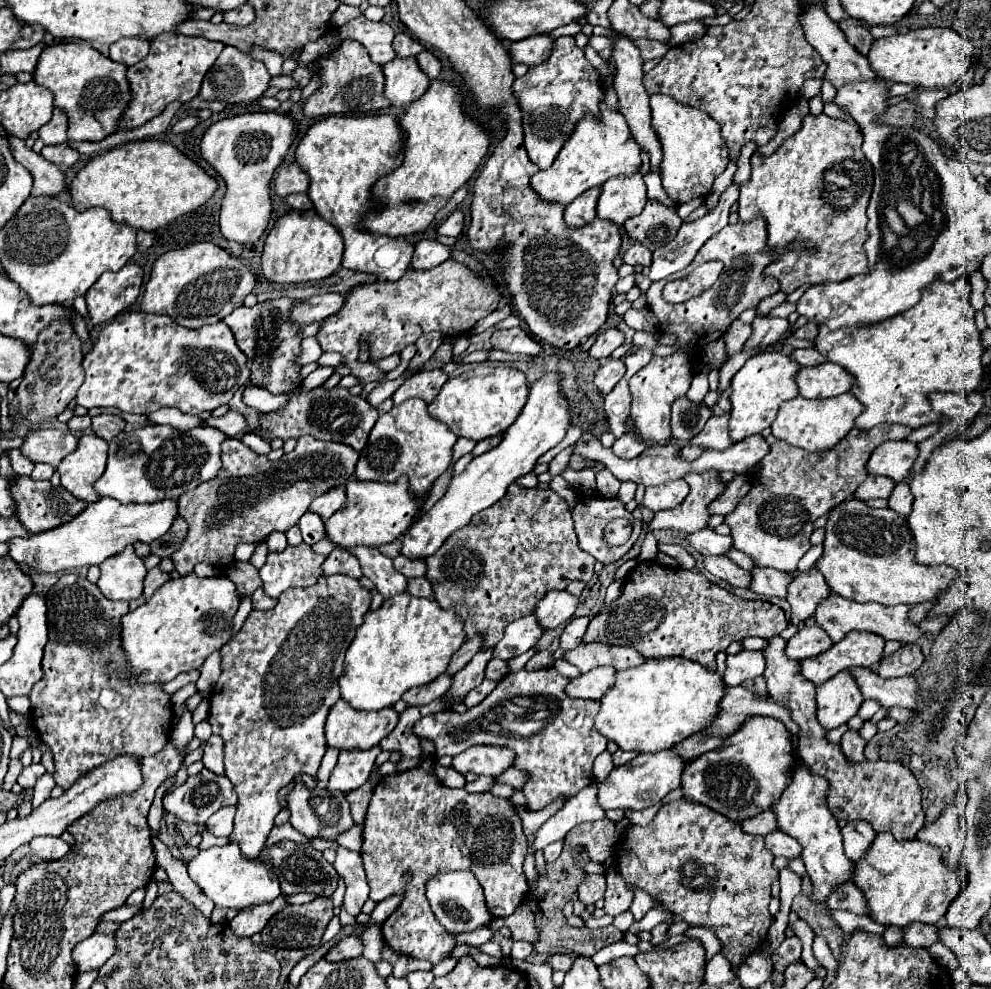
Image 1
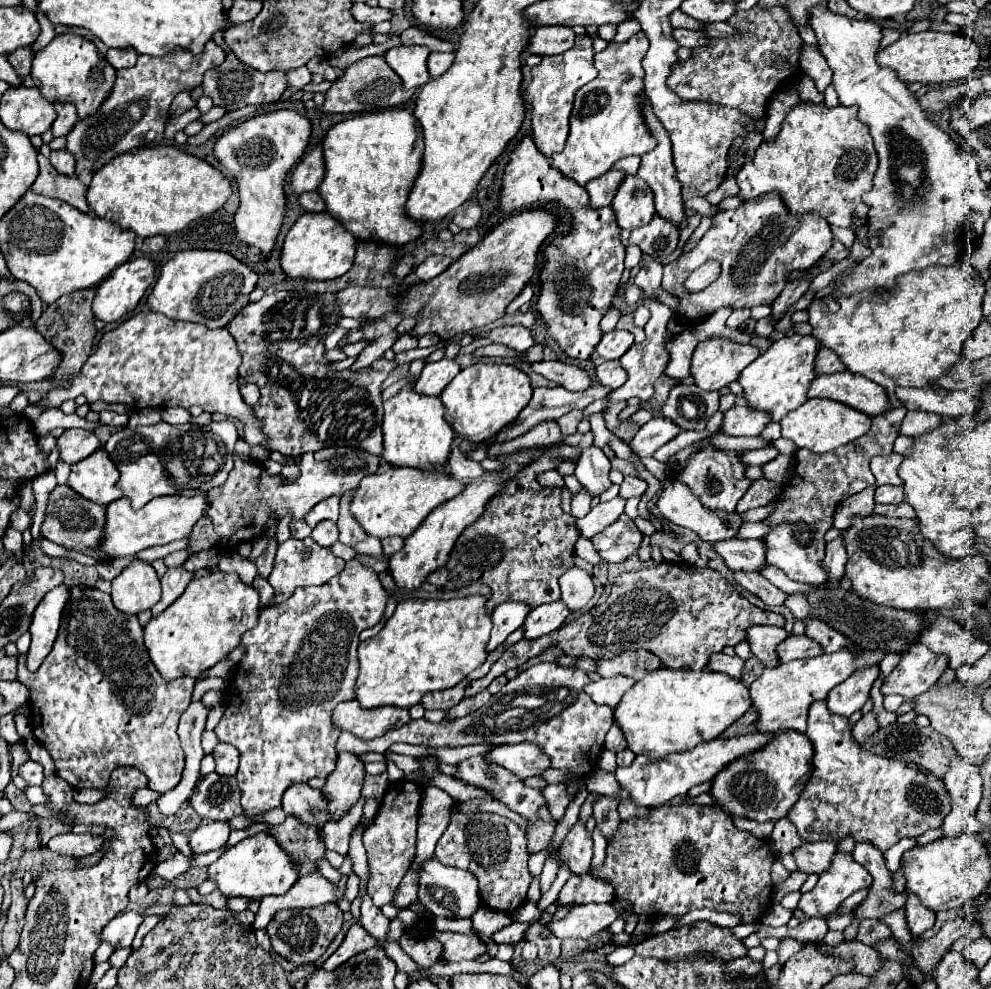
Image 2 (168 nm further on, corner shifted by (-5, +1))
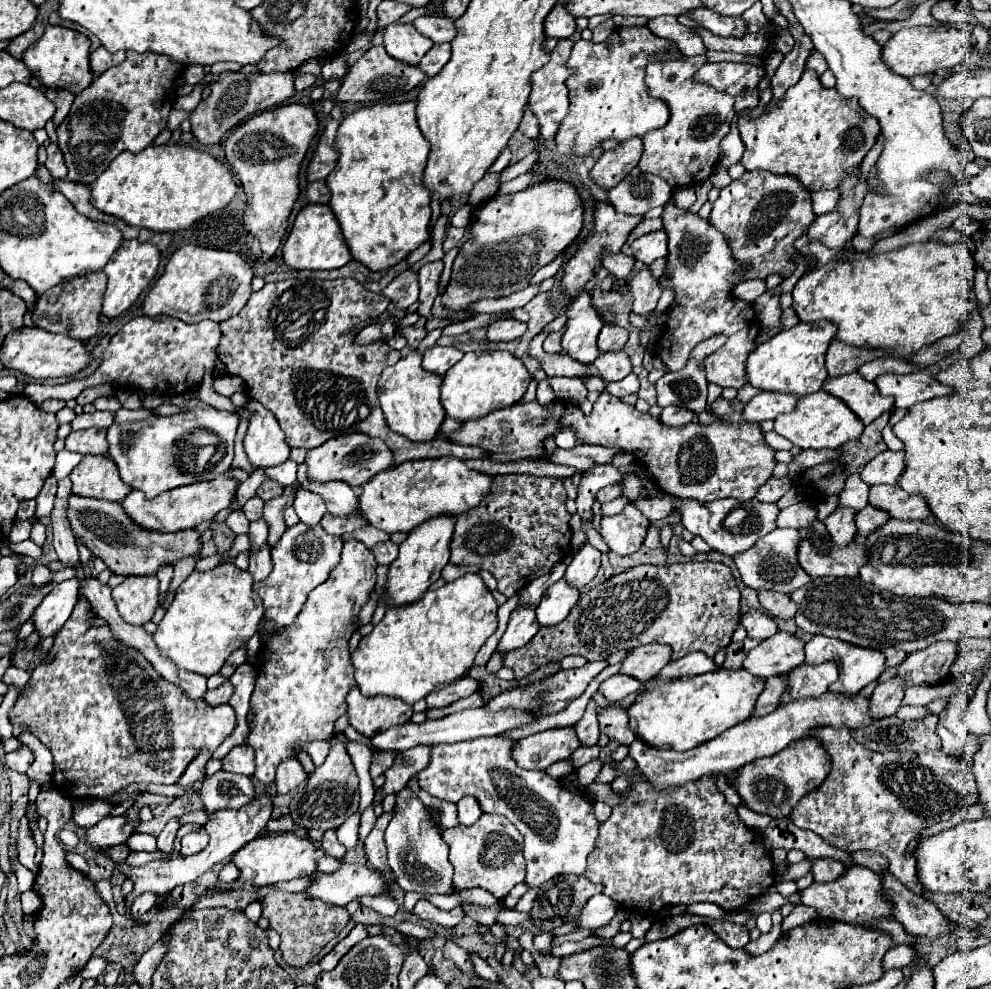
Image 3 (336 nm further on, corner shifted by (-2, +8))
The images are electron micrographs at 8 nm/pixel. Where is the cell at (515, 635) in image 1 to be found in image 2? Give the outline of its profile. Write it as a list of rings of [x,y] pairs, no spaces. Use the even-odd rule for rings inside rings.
[[[560,600],[552,602],[552,604],[542,604],[534,610],[530,610],[528,618],[522,624],[524,638],[534,640],[534,638],[554,632],[568,618],[568,614],[570,614],[568,608]]]

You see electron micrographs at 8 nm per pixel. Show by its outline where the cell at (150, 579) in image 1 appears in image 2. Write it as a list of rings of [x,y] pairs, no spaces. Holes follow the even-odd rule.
[[[168,568],[166,574],[160,578],[162,584],[162,596],[160,602],[156,602],[156,606],[152,608],[152,614],[160,614],[162,610],[166,610],[188,586],[188,582],[192,580],[192,572],[186,572],[184,568]]]

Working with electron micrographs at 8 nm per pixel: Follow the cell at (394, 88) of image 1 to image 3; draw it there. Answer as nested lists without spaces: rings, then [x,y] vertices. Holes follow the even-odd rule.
[[[391,23],[383,33],[385,49],[391,57],[419,65],[421,57],[433,47],[433,41],[415,31],[413,23]]]

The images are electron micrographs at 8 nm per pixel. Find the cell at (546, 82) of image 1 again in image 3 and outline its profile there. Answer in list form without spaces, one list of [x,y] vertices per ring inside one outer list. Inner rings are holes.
[[[559,39],[557,47],[551,53],[551,59],[545,67],[533,73],[533,91],[529,97],[529,105],[539,119],[541,125],[541,137],[551,139],[557,133],[557,127],[561,125],[563,117],[567,115],[569,99],[567,99],[567,87],[565,79],[569,75],[569,69],[565,61],[571,53],[571,39]]]

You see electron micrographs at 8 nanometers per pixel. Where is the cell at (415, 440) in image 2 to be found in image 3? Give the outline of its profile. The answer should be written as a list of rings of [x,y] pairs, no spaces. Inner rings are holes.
[[[413,351],[407,357],[401,357],[395,365],[391,365],[383,371],[379,385],[377,385],[377,397],[379,397],[379,403],[385,413],[389,429],[411,441],[435,439],[435,435],[445,419],[445,409],[439,401],[443,377],[437,373],[425,371],[421,367],[421,357],[423,355],[419,351]]]

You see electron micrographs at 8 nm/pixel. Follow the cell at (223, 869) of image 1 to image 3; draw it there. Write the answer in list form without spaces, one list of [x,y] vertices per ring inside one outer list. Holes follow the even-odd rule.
[[[283,831],[283,833],[267,833],[253,839],[245,847],[241,847],[241,851],[237,851],[231,861],[241,869],[237,881],[251,885],[275,885],[281,881],[291,881],[295,877],[313,875],[321,855],[323,853],[307,837]]]

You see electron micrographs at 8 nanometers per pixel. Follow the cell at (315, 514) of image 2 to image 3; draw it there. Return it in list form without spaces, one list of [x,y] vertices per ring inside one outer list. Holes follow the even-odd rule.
[[[305,489],[297,491],[293,509],[299,515],[301,523],[305,523],[305,525],[317,525],[323,519],[323,515],[327,513],[323,499],[319,499],[315,493],[305,491]]]

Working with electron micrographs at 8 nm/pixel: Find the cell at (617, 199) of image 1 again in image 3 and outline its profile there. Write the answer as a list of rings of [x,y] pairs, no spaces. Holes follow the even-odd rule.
[[[635,167],[619,185],[609,189],[609,201],[615,211],[625,215],[643,215],[653,207],[665,205],[673,195],[673,189],[665,179],[649,175]]]

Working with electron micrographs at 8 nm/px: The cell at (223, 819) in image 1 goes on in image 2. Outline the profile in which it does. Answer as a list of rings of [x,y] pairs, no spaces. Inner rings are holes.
[[[216,820],[216,822],[206,822],[200,828],[196,828],[190,836],[190,846],[192,852],[202,854],[210,850],[218,850],[226,844],[230,836],[230,822],[228,820]]]

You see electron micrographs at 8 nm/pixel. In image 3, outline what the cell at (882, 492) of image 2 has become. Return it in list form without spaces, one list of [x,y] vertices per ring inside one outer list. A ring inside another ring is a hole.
[[[873,485],[869,491],[869,505],[901,521],[929,521],[933,517],[923,495],[907,493],[899,485]]]

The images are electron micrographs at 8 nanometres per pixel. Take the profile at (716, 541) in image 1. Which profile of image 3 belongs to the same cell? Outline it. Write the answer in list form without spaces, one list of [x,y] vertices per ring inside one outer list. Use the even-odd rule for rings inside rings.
[[[775,529],[769,535],[761,537],[749,551],[739,553],[733,557],[741,579],[747,587],[755,589],[755,591],[779,591],[785,595],[791,595],[795,589],[803,587],[805,583],[809,583],[809,575],[801,569],[801,565],[797,563],[797,543],[799,541],[799,531],[797,529]],[[767,559],[767,565],[763,565]]]

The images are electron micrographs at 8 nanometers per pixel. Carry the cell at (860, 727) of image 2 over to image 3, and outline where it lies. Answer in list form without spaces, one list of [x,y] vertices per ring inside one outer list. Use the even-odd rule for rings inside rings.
[[[893,677],[885,683],[879,683],[877,689],[871,695],[871,713],[873,719],[883,719],[895,715],[895,711],[901,707],[903,695],[905,695],[905,681],[899,677]]]

